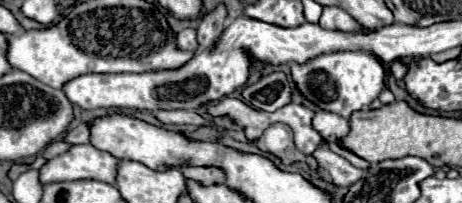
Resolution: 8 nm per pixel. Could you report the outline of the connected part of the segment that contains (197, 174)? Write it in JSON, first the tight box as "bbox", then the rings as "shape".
{"bbox":[182,168,222,186],"shape":[[[182,168],[182,174],[188,180],[194,180],[202,186],[212,186],[212,184],[222,184],[222,172],[218,168]]]}

